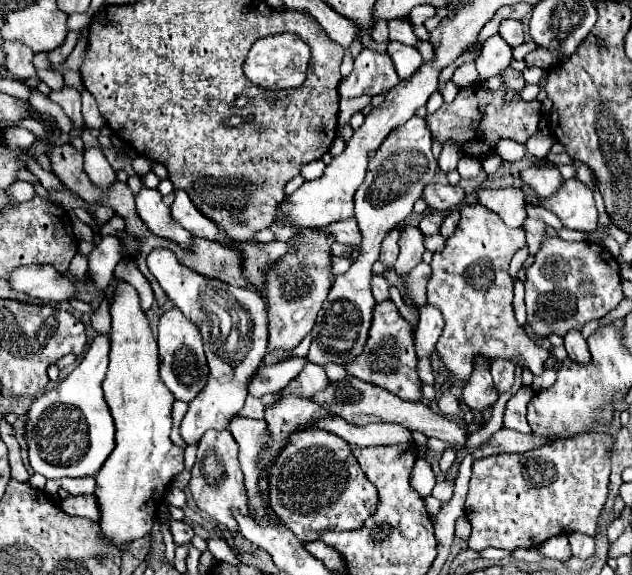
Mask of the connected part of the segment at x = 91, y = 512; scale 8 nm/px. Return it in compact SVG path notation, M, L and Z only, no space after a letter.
M80 495L80 497L68 497L62 499L60 507L68 513L68 515L80 515L80 517L88 517L92 521L98 521L98 499L94 495Z

